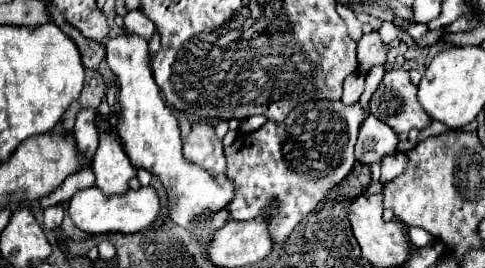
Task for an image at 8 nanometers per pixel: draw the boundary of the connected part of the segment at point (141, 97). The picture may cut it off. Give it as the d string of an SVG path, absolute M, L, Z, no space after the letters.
M123 32L107 42L107 64L119 82L119 126L117 132L125 144L125 152L135 168L147 168L157 174L167 188L169 212L173 222L189 228L191 222L205 210L219 210L233 198L233 184L225 174L209 174L189 164L181 154L179 124L173 110L165 104L159 86L153 80L149 40L133 32Z

